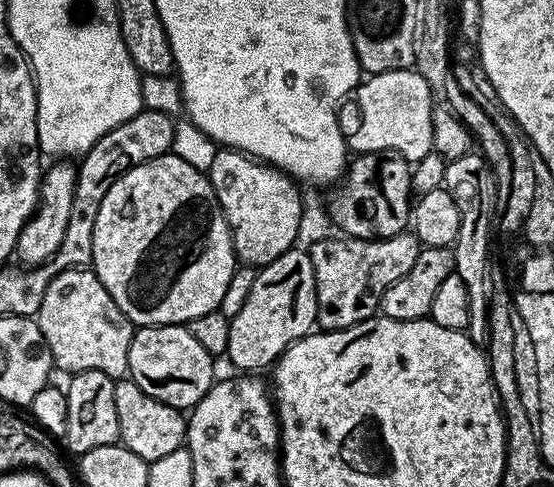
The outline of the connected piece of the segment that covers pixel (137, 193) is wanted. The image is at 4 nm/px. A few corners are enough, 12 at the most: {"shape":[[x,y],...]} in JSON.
{"shape":[[208,173],[109,186],[90,267],[135,326],[216,311],[237,267]]}

